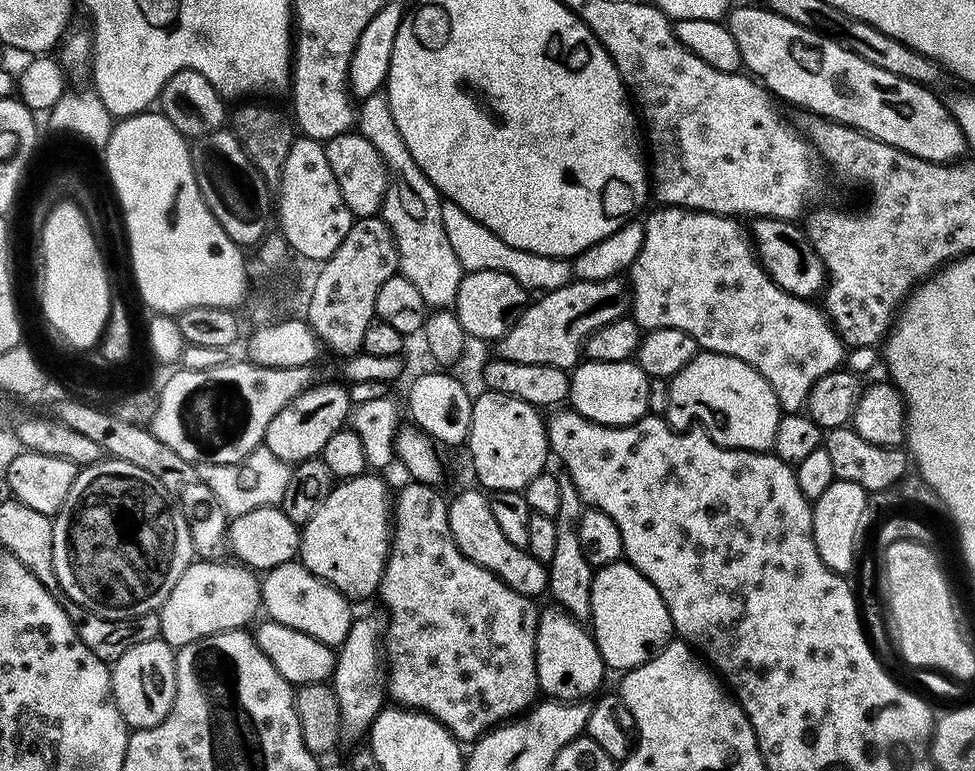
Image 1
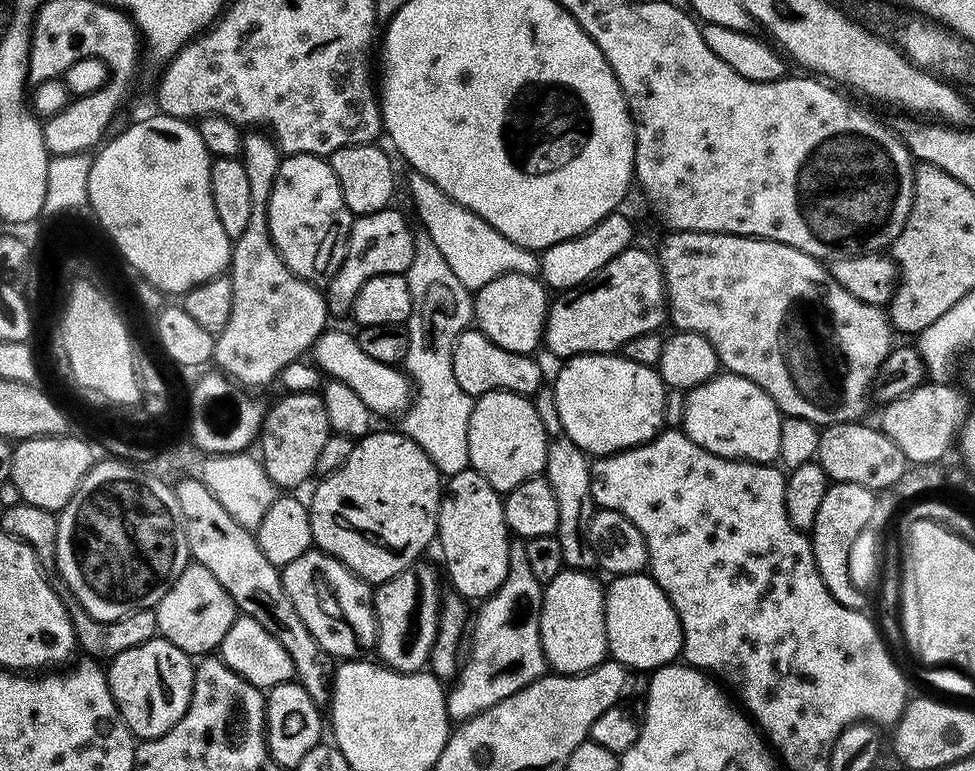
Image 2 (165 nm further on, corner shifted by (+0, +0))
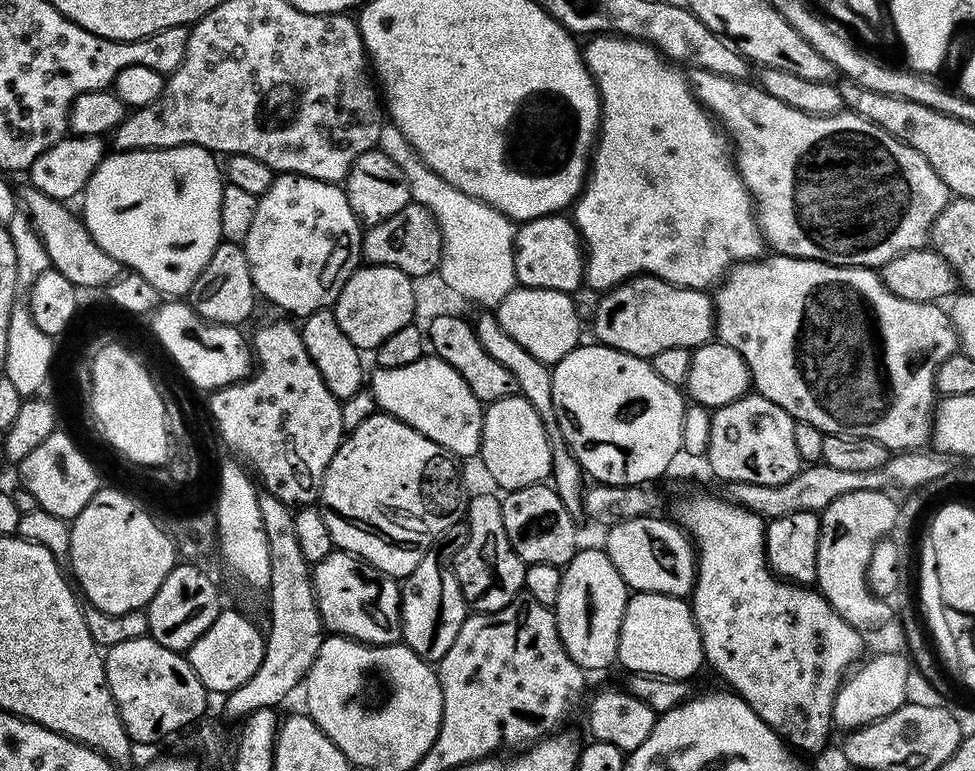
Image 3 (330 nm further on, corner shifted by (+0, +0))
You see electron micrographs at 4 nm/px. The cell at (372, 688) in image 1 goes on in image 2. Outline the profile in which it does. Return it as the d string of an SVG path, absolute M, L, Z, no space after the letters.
M417 562L412 567L402 570L402 574L398 574L394 578L390 578L386 583L379 585L375 589L372 597L372 609L376 611L376 647L374 649L379 663L385 668L393 668L396 672L419 672L429 667L432 658L432 648L436 645L436 635L438 634L438 626L440 625L440 605L442 603L442 591L440 592L440 580L442 584L442 576L439 571L435 572L430 565L425 562Z

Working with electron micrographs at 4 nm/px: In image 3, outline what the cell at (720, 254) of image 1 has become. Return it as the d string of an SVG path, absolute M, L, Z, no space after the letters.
M768 254L759 260L745 260L743 264L735 265L715 289L714 307L716 309L715 335L719 343L731 346L732 349L738 350L738 354L742 354L752 375L752 388L770 402L782 406L782 410L789 412L793 420L810 422L810 426L818 426L818 430L822 430L825 434L874 438L882 442L882 446L896 452L920 450L929 443L934 405L938 400L936 371L938 366L942 366L942 362L946 362L946 358L950 358L958 350L955 326L949 313L939 303L923 304L898 298L885 286L879 271L871 268L847 268L837 264L827 264L821 260L803 260L797 256Z

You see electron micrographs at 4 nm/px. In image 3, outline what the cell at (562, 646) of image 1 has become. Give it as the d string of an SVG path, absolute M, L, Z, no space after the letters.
M581 547L570 563L564 565L560 577L562 586L558 586L558 598L554 605L558 634L566 654L574 658L579 668L608 668L617 663L618 642L622 630L622 618L626 614L630 589L622 574L614 570L603 547Z

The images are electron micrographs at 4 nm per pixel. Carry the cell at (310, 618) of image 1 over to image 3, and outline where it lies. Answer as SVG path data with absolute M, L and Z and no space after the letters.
M339 550L330 551L311 569L312 589L316 595L316 605L325 629L337 636L347 636L349 640L359 640L361 644L394 644L400 635L400 589L401 585L393 577L378 571L359 556Z

